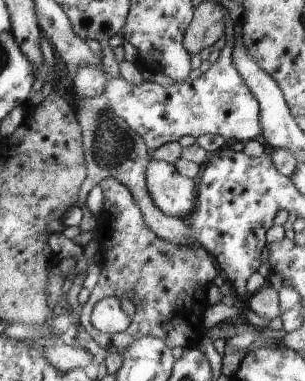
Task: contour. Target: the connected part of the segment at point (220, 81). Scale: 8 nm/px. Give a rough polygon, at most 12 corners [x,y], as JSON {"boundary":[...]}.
{"boundary":[[232,64],[194,81],[107,78],[113,115],[151,152],[185,135],[262,140],[258,101]]}

